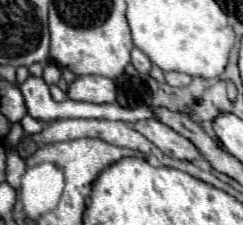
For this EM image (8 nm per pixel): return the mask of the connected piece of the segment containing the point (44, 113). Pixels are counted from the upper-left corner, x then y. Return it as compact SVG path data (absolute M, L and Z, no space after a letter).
M28 77L22 85L20 85L20 91L24 95L24 105L26 105L26 111L30 117L38 119L40 123L52 123L52 121L60 121L60 119L72 119L72 117L94 117L94 119L105 120L122 120L122 121L138 121L143 119L152 119L154 117L154 111L150 107L142 104L136 107L120 107L118 103L114 105L94 105L94 103L80 103L80 101L62 101L62 103L56 103L52 97L50 97L50 91L48 91L48 85L40 79L40 77Z

